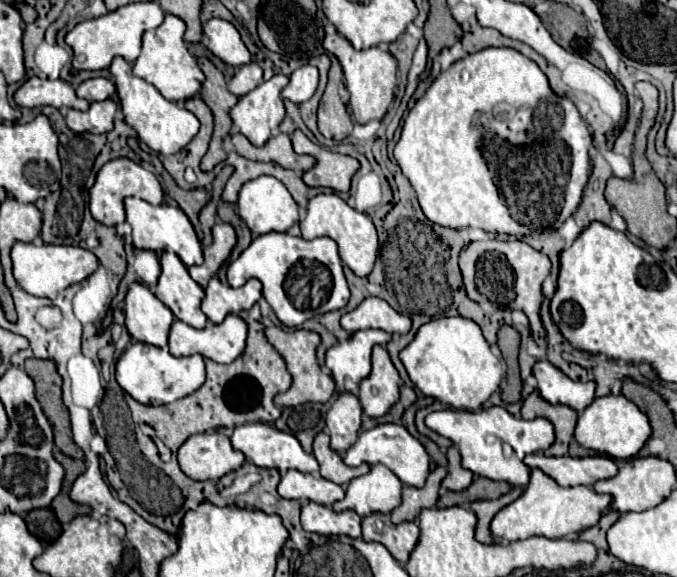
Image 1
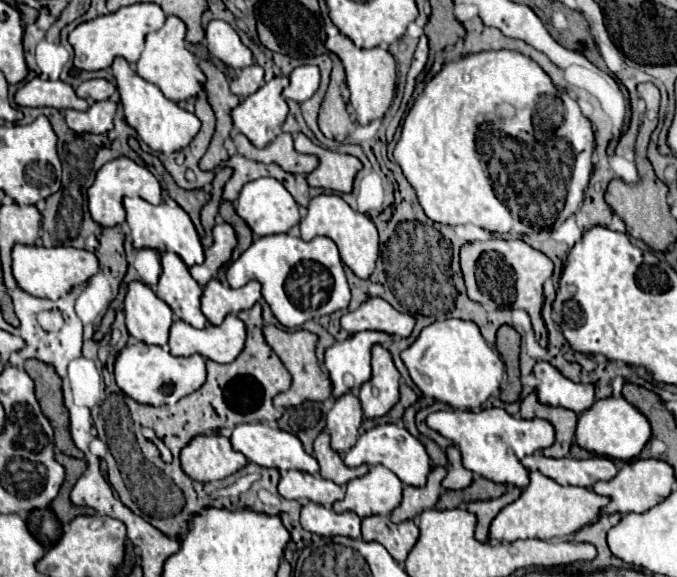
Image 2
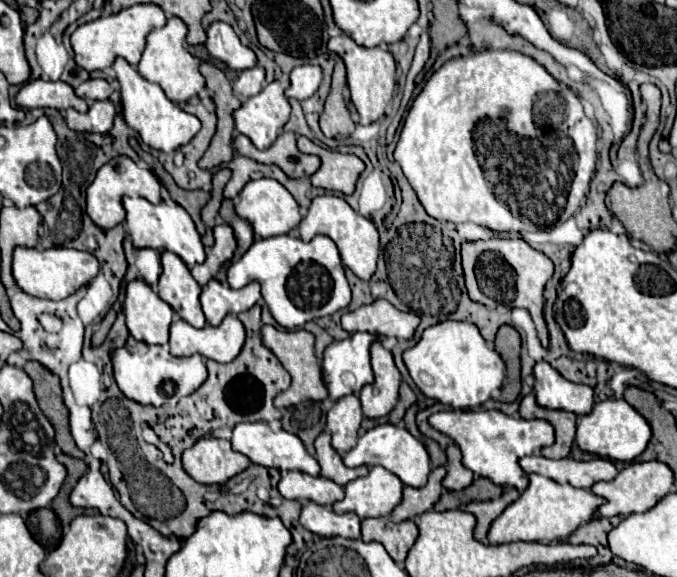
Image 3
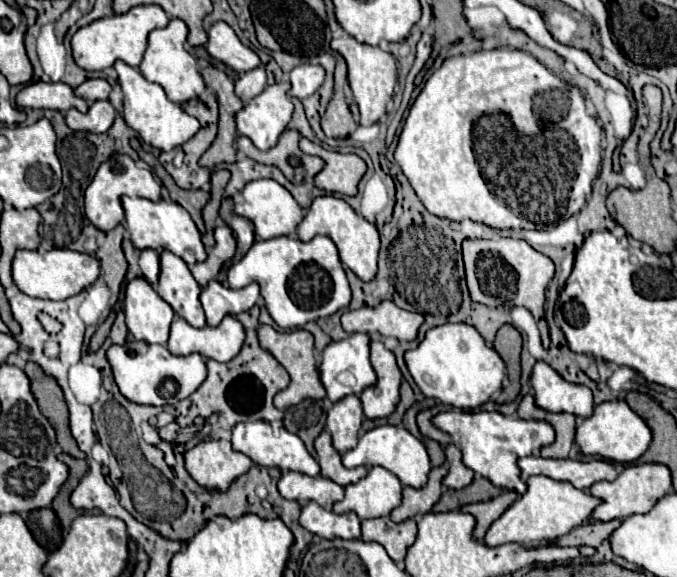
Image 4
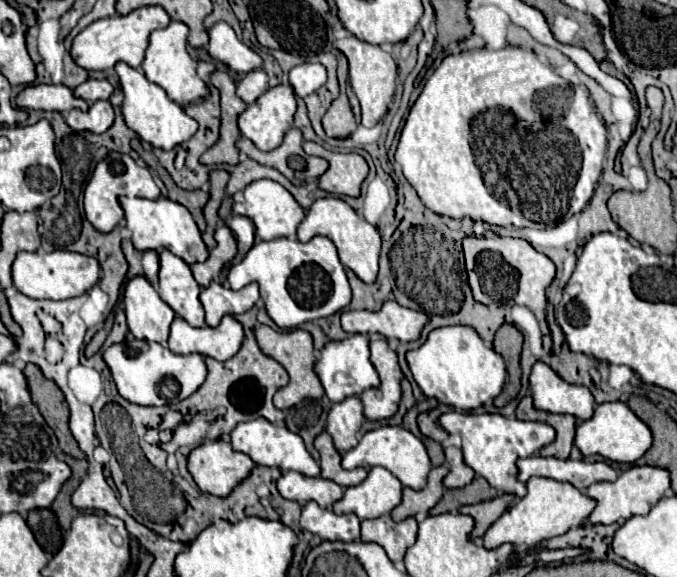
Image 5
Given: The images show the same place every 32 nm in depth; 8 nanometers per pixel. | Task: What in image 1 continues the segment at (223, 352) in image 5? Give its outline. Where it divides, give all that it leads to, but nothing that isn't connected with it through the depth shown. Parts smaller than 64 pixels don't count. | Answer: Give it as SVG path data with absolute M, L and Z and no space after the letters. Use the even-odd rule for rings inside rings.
M226 316L226 320L222 324L212 324L208 322L206 328L198 330L192 328L180 320L174 320L172 328L170 328L170 354L172 356L190 356L190 354L202 354L204 358L210 358L214 362L220 364L230 364L232 360L236 360L236 356L240 356L240 352L244 350L246 344L246 334L248 334L248 324L244 324L244 320L240 316Z

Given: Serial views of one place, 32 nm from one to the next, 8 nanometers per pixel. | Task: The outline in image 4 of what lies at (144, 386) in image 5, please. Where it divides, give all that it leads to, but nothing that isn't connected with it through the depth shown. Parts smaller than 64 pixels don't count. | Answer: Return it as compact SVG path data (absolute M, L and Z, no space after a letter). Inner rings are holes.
M130 340L124 346L110 346L106 356L120 392L136 404L150 404L150 406L176 404L178 400L198 390L198 386L206 380L206 362L200 354L172 356L168 348L160 344Z

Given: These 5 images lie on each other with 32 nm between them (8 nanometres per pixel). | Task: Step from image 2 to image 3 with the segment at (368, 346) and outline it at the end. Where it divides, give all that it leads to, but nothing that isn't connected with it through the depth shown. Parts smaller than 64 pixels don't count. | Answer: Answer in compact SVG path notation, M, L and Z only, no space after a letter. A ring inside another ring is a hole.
M356 332L346 340L332 342L324 350L322 370L332 400L338 400L346 394L356 394L364 384L370 384L374 380L370 368L370 346L376 340L376 334ZM344 374L354 376L354 386L344 384Z

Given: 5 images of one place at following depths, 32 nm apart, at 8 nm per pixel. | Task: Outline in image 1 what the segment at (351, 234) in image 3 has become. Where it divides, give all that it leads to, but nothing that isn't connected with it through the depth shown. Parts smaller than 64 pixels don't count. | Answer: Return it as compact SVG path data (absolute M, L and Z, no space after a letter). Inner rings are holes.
M318 194L308 202L306 218L300 222L302 238L312 240L316 236L328 236L332 238L340 248L340 260L356 274L356 276L368 276L372 272L372 264L378 254L378 234L368 218L368 214L354 210L348 206L338 194Z

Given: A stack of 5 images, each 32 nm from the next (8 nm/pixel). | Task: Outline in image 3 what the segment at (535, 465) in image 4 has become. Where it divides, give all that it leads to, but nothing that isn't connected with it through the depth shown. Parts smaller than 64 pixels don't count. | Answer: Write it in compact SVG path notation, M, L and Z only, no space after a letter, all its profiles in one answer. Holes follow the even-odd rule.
M524 456L520 458L520 466L526 474L542 474L552 478L560 484L568 482L576 488L592 488L600 480L614 480L618 470L606 458L592 458L592 460L550 460L544 456Z

